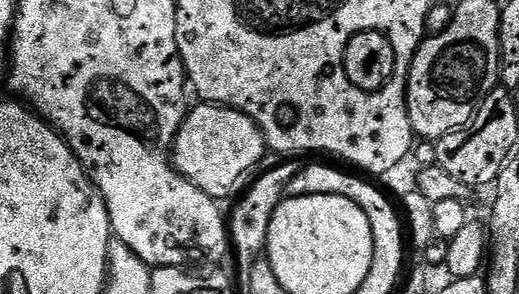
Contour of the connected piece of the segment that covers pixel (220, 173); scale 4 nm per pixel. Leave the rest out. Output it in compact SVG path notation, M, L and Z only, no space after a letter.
M197 105L186 114L173 139L171 162L178 173L191 181L203 193L221 201L233 191L233 186L267 155L265 139L251 117L231 107Z

